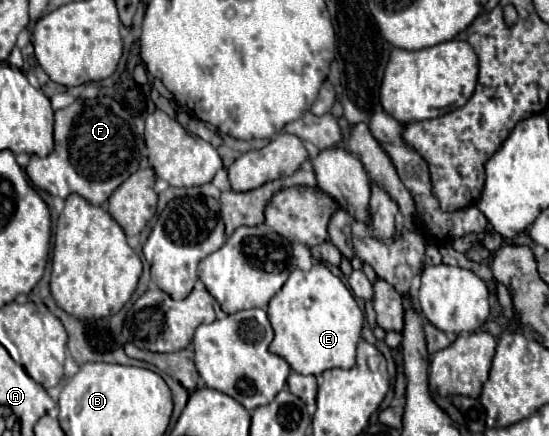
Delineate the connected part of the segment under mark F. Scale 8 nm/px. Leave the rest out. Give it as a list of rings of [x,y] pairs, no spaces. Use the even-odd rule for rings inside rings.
[[[111,96],[95,100],[77,98],[71,106],[55,112],[55,148],[49,156],[31,156],[25,168],[29,180],[53,196],[79,194],[95,206],[107,202],[113,190],[139,168],[139,148],[133,116]]]

